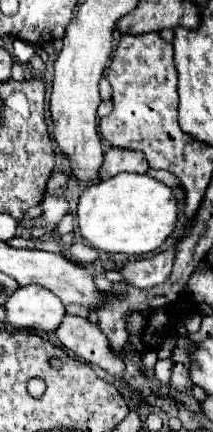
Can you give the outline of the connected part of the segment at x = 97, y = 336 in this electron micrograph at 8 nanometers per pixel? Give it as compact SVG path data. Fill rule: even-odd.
M66 315L60 327L56 329L56 337L68 351L88 361L90 365L98 365L100 369L110 373L118 383L126 385L124 383L124 359L122 355L112 351L106 335L98 329L98 325L90 323L84 317Z

